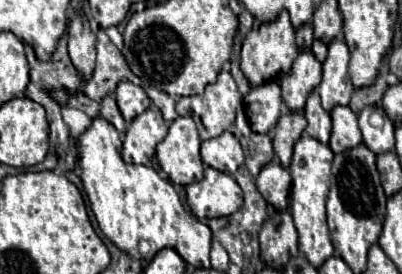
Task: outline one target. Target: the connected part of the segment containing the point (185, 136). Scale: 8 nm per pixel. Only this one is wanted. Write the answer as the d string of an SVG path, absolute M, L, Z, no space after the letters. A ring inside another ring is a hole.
M179 116L173 120L169 134L157 144L157 158L163 172L173 184L193 184L203 180L203 162L199 156L201 138L193 118Z

